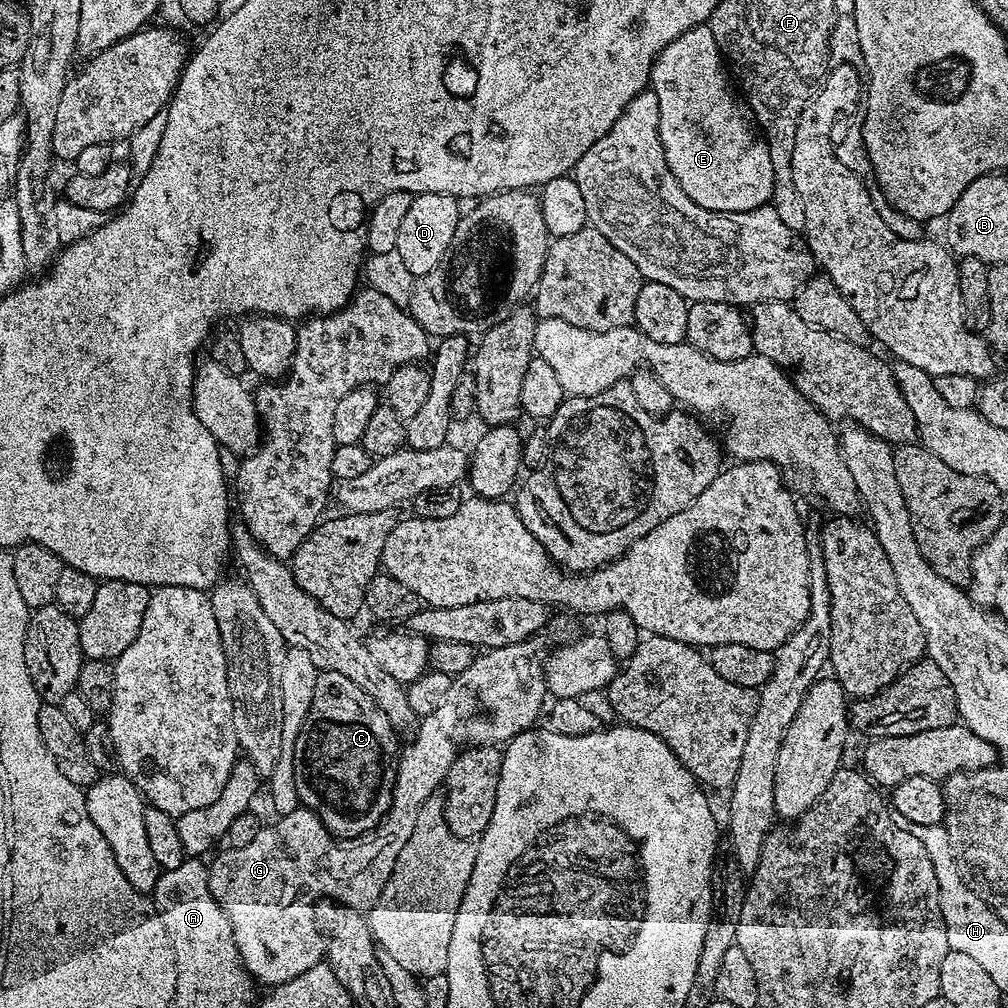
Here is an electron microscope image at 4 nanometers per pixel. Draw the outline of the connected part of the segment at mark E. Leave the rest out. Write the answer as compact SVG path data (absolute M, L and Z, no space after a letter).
M700 24L697 28L686 30L686 34L674 38L674 42L670 42L656 55L656 60L652 63L650 90L658 94L660 142L664 160L678 186L682 186L682 190L694 203L711 212L749 212L765 207L771 201L774 168L770 166L770 150L750 127L738 100L736 105L736 100L728 89L727 79L729 80L726 75L726 61L720 54L718 42L714 42L711 27Z

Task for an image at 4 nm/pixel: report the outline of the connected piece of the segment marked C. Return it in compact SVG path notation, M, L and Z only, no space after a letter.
M320 672L314 682L308 714L291 749L290 771L297 801L316 813L331 836L353 840L355 836L371 832L384 819L388 807L392 805L392 779L398 763L396 739L397 733L386 714L379 712L376 703L362 694L362 690L358 690L358 686L350 682L350 678L337 672Z

